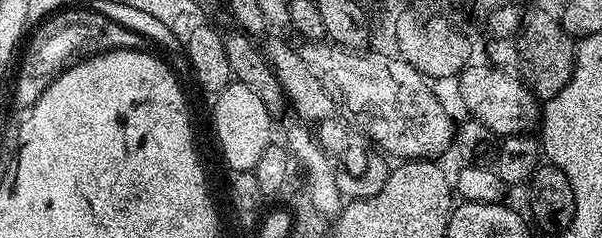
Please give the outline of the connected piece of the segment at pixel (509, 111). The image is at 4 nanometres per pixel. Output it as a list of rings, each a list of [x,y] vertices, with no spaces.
[[[491,64],[482,66],[464,67],[458,74],[457,83],[459,83],[459,94],[463,97],[463,102],[467,105],[467,110],[474,121],[479,122],[485,128],[489,128],[492,134],[496,136],[527,136],[532,133],[531,129],[536,129],[537,123],[541,118],[541,106],[537,101],[535,94],[530,88],[516,76],[503,68],[496,68]]]

